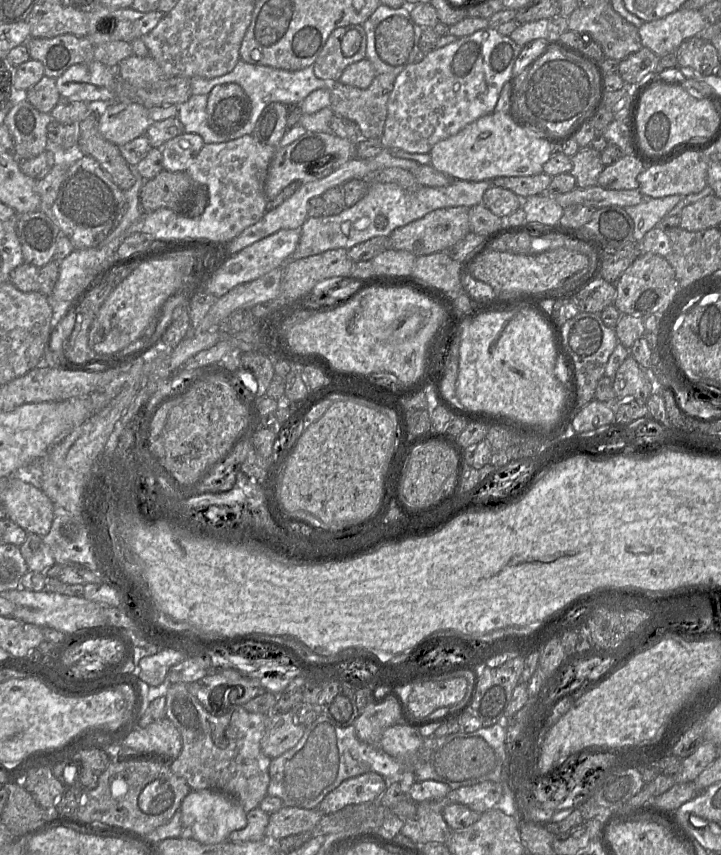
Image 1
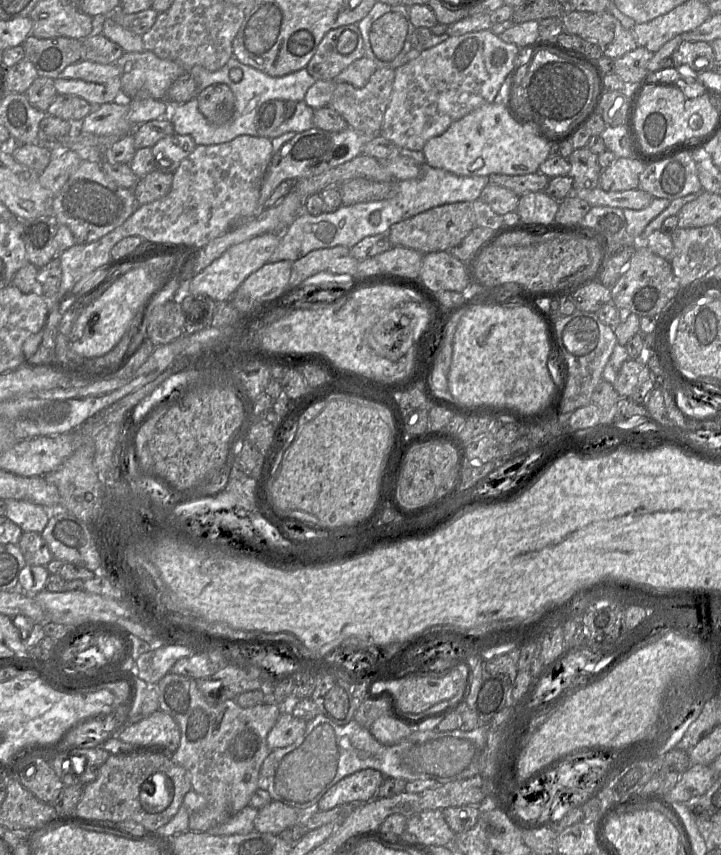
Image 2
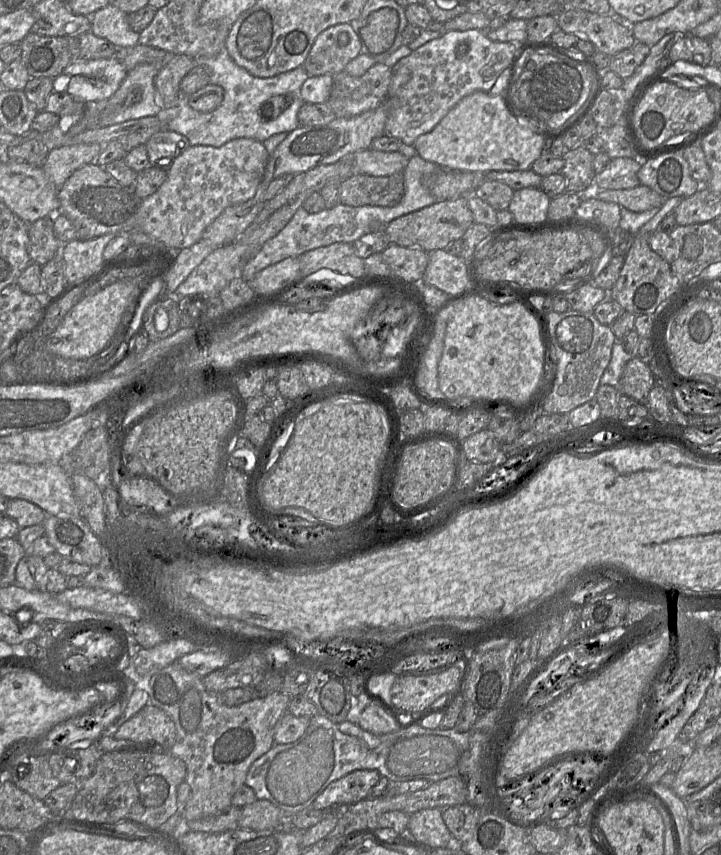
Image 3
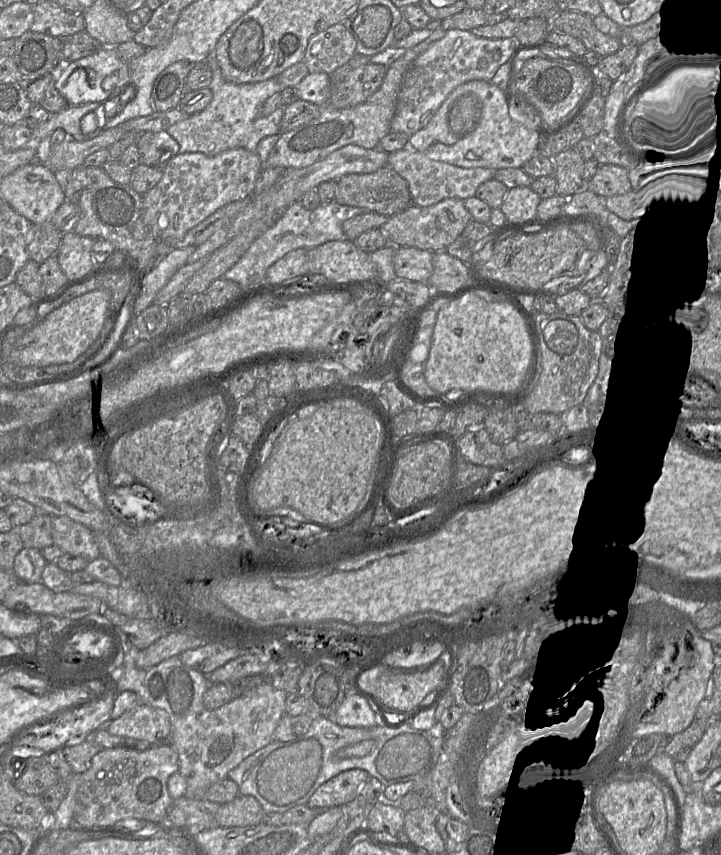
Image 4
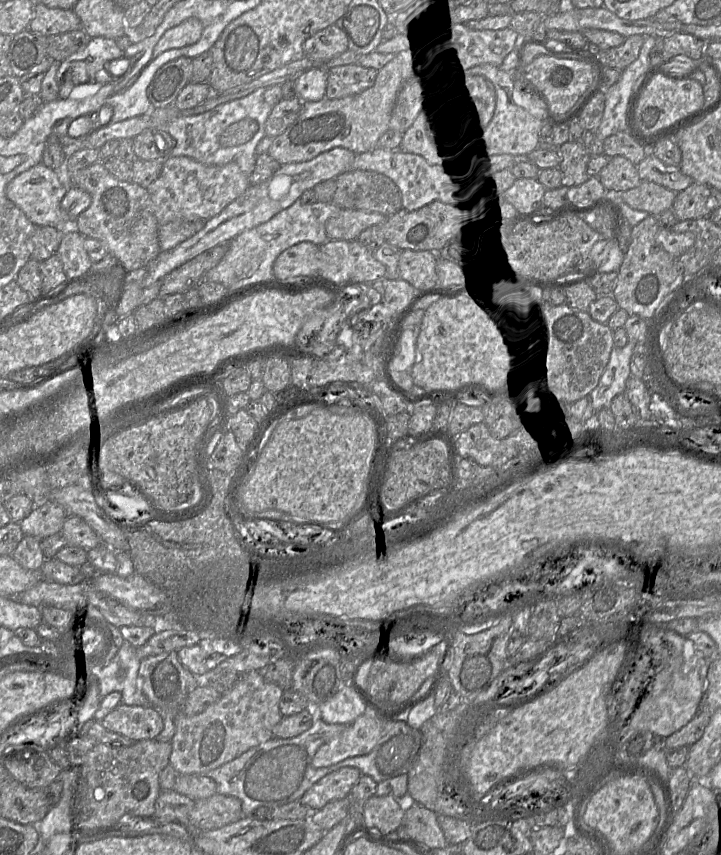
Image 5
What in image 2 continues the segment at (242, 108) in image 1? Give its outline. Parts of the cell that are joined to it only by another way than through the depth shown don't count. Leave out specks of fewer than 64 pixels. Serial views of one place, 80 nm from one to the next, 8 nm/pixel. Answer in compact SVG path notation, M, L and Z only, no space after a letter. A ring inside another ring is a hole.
M213 84L196 96L198 109L213 125L229 121L235 111L235 97L226 84Z

